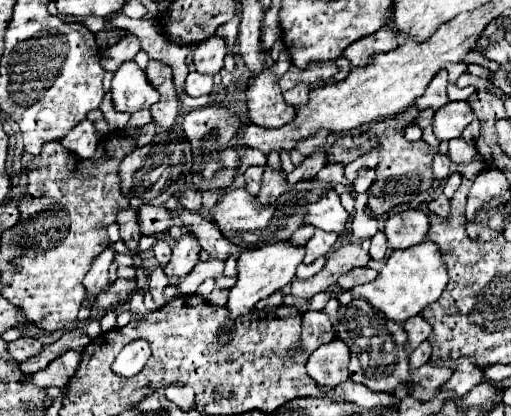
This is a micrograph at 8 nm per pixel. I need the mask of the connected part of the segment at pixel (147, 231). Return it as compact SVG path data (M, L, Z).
M144 204L138 208L138 224L142 236L162 234L172 226L172 214L164 208L156 208L152 204Z

